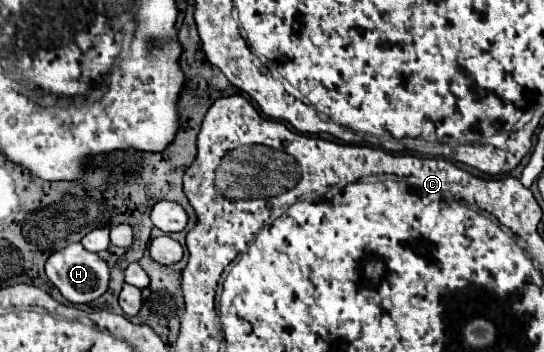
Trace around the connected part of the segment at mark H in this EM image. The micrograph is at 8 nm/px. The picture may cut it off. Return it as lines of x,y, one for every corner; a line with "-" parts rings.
69,243
65,249
51,253
45,263
45,273
49,281
61,291
61,295
71,303
91,303
93,299
101,297
107,291
109,283
107,263
99,255
83,249
81,243

